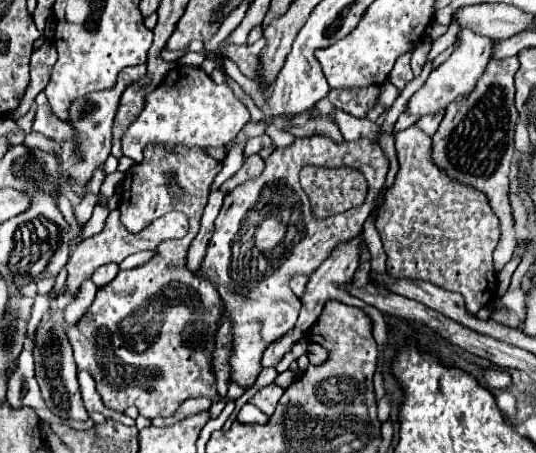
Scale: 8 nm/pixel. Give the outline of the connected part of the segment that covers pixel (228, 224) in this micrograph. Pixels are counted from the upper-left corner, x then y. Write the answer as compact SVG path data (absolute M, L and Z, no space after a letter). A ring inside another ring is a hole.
M324 136L296 138L288 148L276 148L270 154L266 168L258 178L248 180L226 194L200 272L210 276L224 300L224 316L234 320L234 348L230 356L232 382L244 386L254 384L260 374L258 362L264 348L296 324L301 302L290 290L292 276L310 276L338 244L360 234L362 224L376 206L386 172L388 160L380 146L370 144L370 140L334 144ZM308 164L318 168L354 168L362 172L368 182L364 204L332 216L330 220L314 220L308 196L298 182L300 170Z

